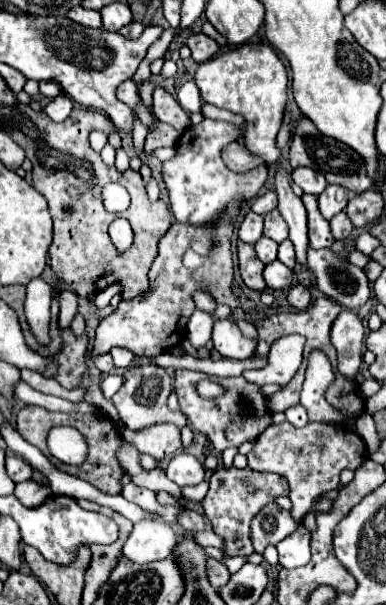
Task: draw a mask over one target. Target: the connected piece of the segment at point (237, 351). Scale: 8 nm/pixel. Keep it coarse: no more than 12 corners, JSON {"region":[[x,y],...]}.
{"region":[[227,319],[215,321],[213,345],[223,357],[249,359],[255,341]]}

